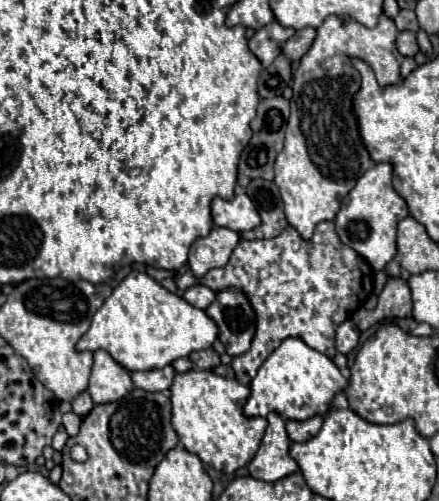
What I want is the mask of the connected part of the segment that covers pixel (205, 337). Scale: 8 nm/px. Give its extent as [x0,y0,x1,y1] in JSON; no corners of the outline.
[77,272,217,370]

